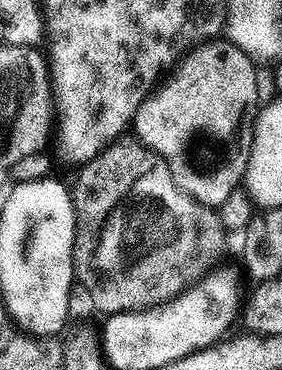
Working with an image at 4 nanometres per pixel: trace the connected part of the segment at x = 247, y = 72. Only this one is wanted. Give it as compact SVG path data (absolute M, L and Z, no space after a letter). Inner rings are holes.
M214 38L206 43L194 47L180 61L176 67L177 74L163 87L158 87L152 94L146 96L143 103L139 106L139 110L135 114L131 128L135 133L136 139L144 144L146 148L155 154L159 154L169 164L171 174L175 178L175 182L180 186L182 192L188 194L191 198L195 198L200 204L208 204L210 206L219 206L223 202L227 202L227 194L231 194L236 188L242 187L245 172L231 166L220 165L218 172L204 172L201 168L196 168L189 161L189 139L198 132L205 134L208 128L212 128L209 134L212 139L218 140L222 145L227 142L236 140L235 129L243 120L245 129L241 132L241 142L247 147L253 141L252 125L254 118L259 111L259 103L257 104L257 68L258 65L247 54L243 54L243 50L239 50L234 44L230 44L228 39Z

